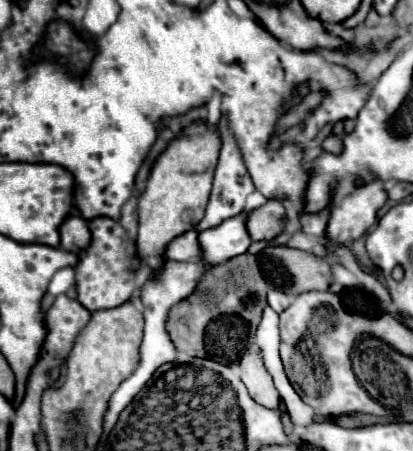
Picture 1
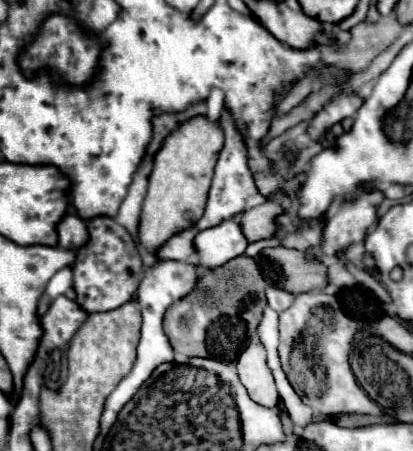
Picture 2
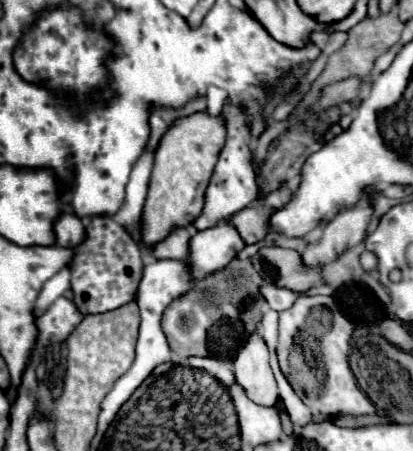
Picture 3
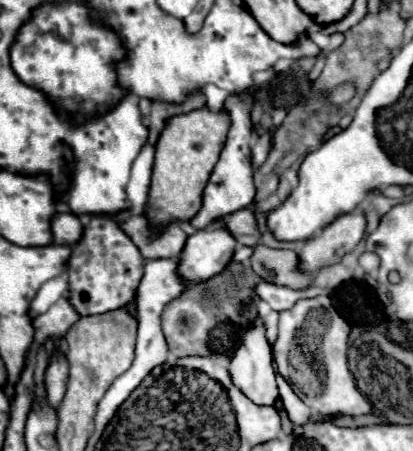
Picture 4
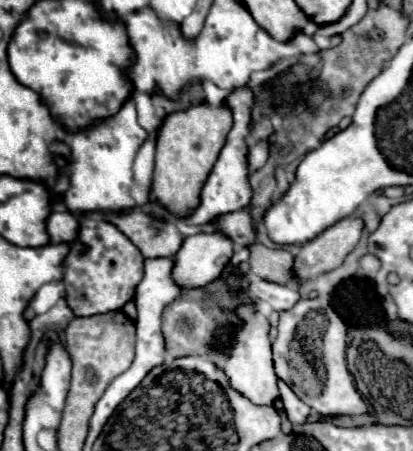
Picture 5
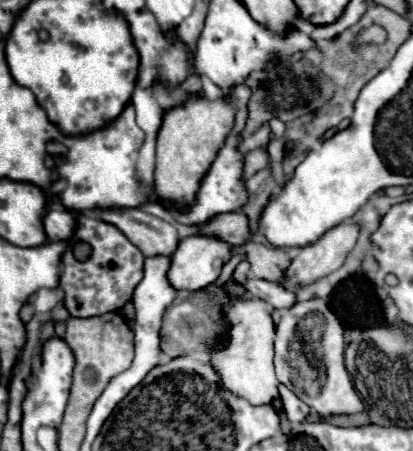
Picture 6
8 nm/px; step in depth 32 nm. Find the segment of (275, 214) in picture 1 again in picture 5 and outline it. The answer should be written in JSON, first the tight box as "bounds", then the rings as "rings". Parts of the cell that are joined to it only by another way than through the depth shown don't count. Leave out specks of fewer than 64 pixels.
{"bounds":[212,210,256,246],"rings":[[[236,210],[236,212],[230,212],[230,214],[218,216],[212,222],[212,226],[214,226],[216,232],[230,238],[236,246],[248,246],[256,238],[254,228],[252,228],[252,218],[246,210]]]}

